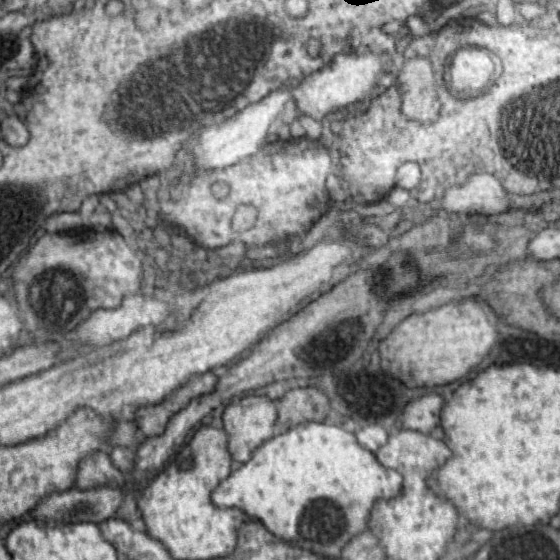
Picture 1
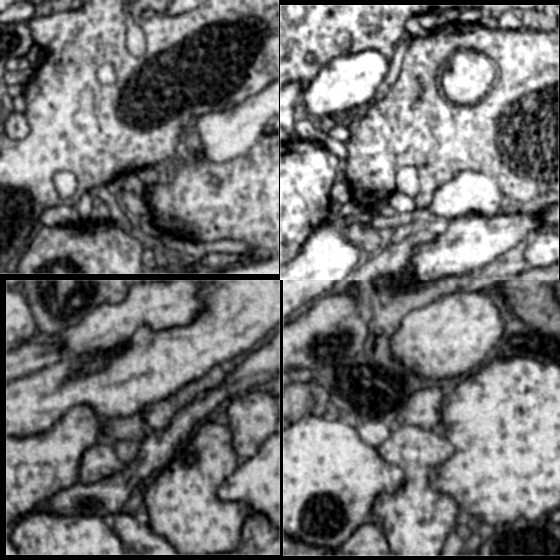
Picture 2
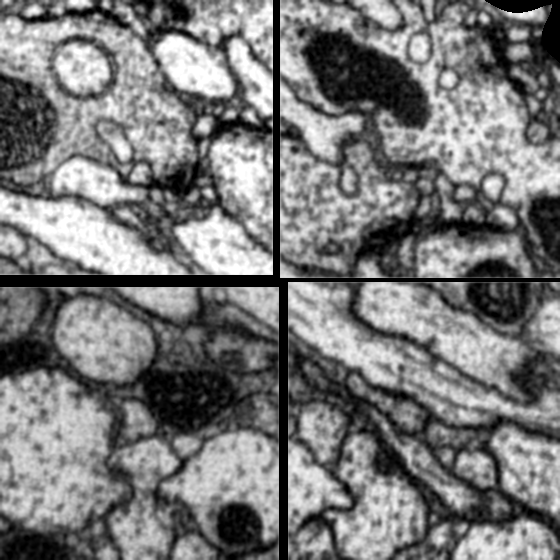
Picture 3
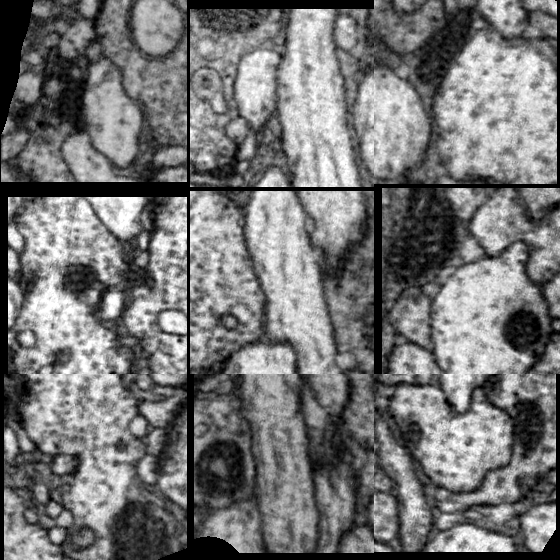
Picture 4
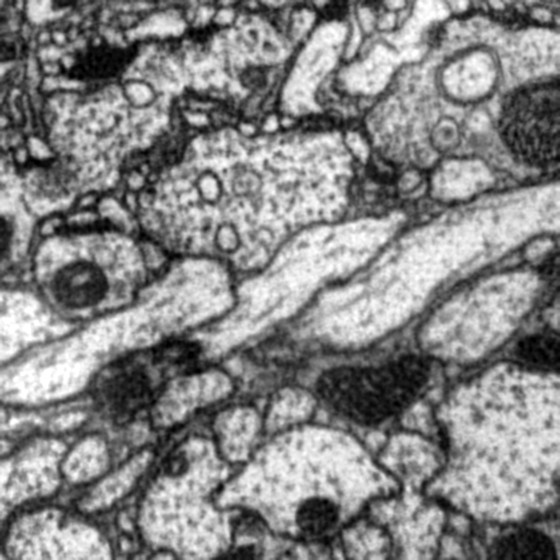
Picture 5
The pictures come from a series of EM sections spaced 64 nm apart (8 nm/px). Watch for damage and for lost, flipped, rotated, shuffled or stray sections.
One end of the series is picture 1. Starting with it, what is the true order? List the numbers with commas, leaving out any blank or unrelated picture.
1, 2, 3, 4, 5

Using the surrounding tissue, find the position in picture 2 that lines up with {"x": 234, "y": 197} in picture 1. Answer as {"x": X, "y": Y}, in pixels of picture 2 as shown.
{"x": 233, "y": 190}

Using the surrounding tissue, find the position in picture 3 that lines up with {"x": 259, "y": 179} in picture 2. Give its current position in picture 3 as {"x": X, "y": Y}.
{"x": 298, "y": 183}

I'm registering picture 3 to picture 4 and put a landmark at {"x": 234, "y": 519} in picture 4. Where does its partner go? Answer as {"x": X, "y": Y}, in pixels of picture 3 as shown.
{"x": 535, "y": 320}

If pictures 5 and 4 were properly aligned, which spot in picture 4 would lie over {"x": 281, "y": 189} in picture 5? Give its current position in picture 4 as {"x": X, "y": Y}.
{"x": 198, "y": 251}

